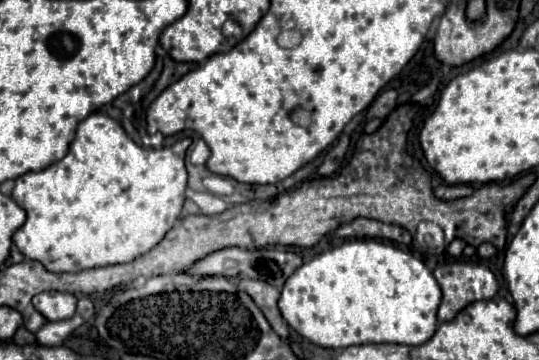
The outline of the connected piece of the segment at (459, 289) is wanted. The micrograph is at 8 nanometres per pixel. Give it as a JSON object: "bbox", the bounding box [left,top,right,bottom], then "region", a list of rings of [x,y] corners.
{"bbox":[434,263,498,321],"region":[[[446,263],[434,269],[434,277],[442,287],[438,321],[450,321],[450,317],[454,317],[462,305],[470,305],[470,301],[482,299],[488,301],[498,291],[494,273],[481,263]]]}

